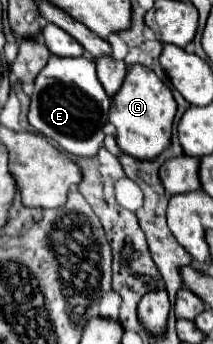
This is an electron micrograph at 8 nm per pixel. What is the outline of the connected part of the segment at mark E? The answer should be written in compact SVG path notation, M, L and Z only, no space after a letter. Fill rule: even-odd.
M50 55L46 67L34 81L28 121L44 137L56 141L66 153L92 157L104 141L104 125L108 123L110 97L96 77L96 65L90 57L58 57Z

